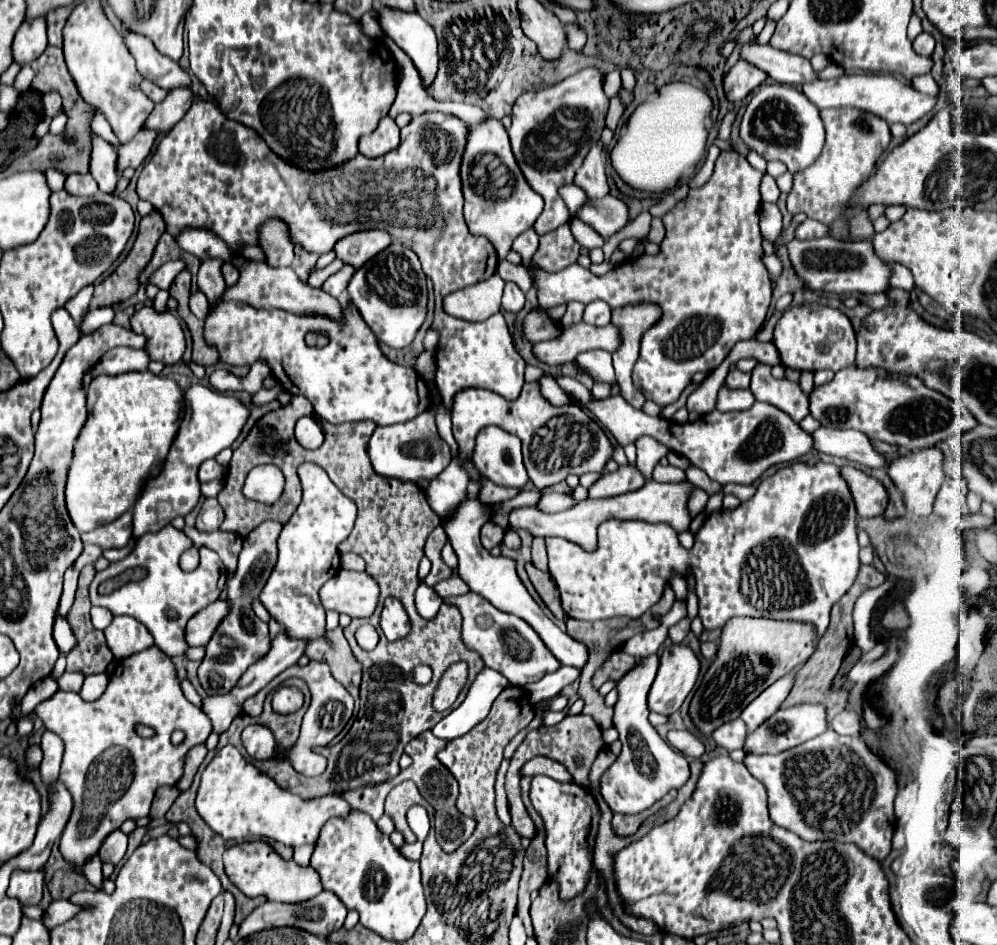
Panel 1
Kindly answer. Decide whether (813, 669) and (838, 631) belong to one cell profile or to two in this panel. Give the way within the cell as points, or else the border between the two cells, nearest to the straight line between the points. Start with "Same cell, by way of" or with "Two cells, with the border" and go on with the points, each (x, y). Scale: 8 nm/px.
Same cell, by way of (827, 650)

